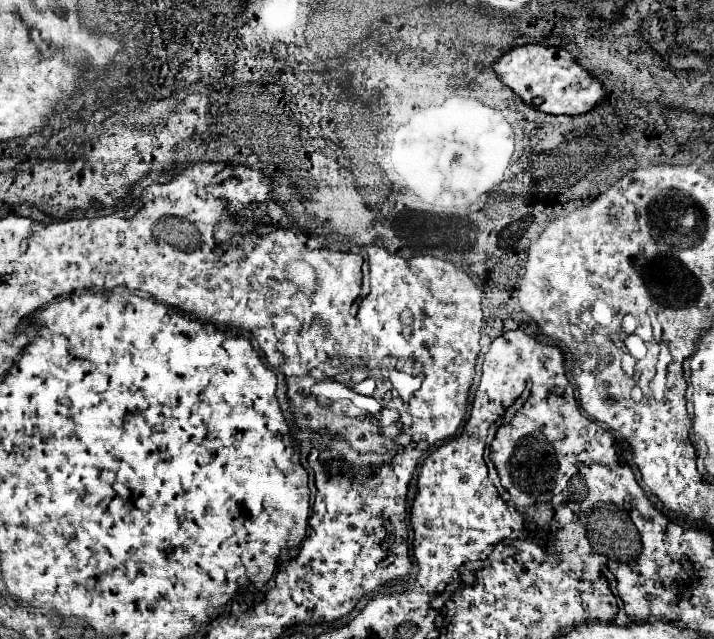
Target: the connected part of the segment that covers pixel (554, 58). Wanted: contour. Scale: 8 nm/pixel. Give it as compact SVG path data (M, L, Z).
M516 46L494 62L494 72L528 106L534 106L536 110L542 110L546 114L586 114L606 98L606 90L602 88L602 84L584 68L580 68L566 50L554 46Z

